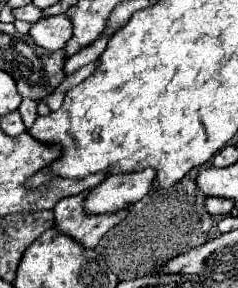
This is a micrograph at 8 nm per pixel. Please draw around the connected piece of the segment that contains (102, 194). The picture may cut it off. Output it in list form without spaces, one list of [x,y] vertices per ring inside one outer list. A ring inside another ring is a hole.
[[[147,168],[145,172],[133,172],[129,176],[107,176],[97,188],[91,188],[85,194],[83,208],[89,216],[101,216],[101,214],[117,214],[125,210],[129,204],[141,200],[149,192],[149,184],[153,182],[153,170]]]

